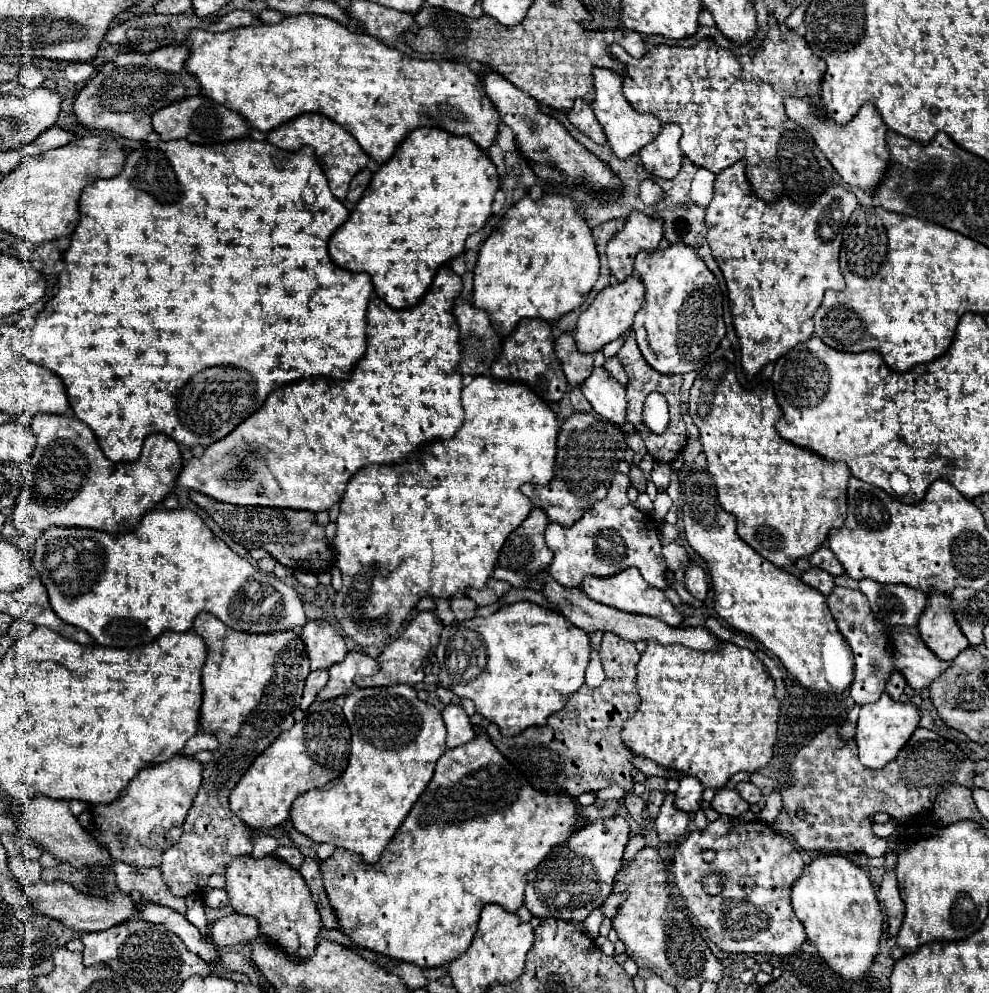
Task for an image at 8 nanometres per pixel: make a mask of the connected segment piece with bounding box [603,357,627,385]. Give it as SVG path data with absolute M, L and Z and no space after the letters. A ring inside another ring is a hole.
M617 357L607 359L603 367L605 367L605 371L607 371L607 373L617 381L617 383L627 385L627 373L625 373L625 369L623 369L623 365L619 363L619 359L617 359Z

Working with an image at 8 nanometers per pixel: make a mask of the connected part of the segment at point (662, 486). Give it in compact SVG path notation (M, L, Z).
M655 463L651 479L657 485L657 491L667 491L667 487L669 487L669 465Z

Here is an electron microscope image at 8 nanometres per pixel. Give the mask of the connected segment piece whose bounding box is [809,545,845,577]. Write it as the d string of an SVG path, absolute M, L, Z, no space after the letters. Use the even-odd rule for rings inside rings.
M823 545L821 549L817 549L817 551L809 557L809 561L811 561L811 565L827 571L827 573L833 575L833 577L845 573L845 571L843 571L843 565L835 559L835 555L831 553L831 549L829 549L827 545Z

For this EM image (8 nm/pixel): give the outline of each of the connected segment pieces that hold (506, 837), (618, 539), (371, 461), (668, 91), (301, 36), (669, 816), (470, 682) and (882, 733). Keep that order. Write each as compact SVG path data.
M477 735L467 745L447 749L441 755L441 759L437 761L437 767L435 767L435 775L429 781L425 793L417 799L417 803L413 805L413 809L409 811L409 815L401 823L399 831L391 839L391 845L383 851L383 855L379 857L379 861L375 865L367 865L365 861L361 861L359 855L355 855L351 851L345 851L345 849L335 849L335 853L327 861L319 863L325 893L329 897L329 903L333 907L333 911L337 913L337 929L343 931L351 939L353 947L363 947L367 951L375 951L375 953L385 955L387 959L391 959L395 963L415 963L421 969L425 969L425 967L445 967L451 961L459 959L469 949L471 939L477 931L479 913L485 905L497 903L503 909L513 911L513 913L523 905L523 891L525 891L525 883L527 883L527 873L531 869L535 869L555 845L561 845L569 839L569 833L575 831L577 821L579 821L577 803L571 797L567 797L567 795L543 795L541 791L535 791L529 785L529 781L523 775L519 775L519 771L509 761L505 761L505 757L495 749L495 745L489 741L487 735Z
M617 473L613 477L613 499L607 497L603 501L597 501L597 505L591 505L573 527L561 527L557 523L547 525L545 543L553 551L549 573L555 581L567 585L569 589L581 589L583 577L587 575L611 577L629 567L637 567L649 585L657 589L669 587L665 579L667 565L661 555L661 543L657 537L657 523L651 519L651 515L631 505L627 489L629 477Z
M443 265L437 271L437 277L433 279L433 285L429 287L429 293L425 293L423 301L411 309L391 309L389 305L385 305L385 301L381 301L379 297L371 299L369 307L367 307L367 353L365 357L357 363L357 367L353 369L351 377L345 381L332 381L325 377L312 377L318 378L318 381L313 381L311 378L297 381L297 383L289 383L283 387L277 387L267 401L263 403L263 407L253 413L249 419L245 419L235 431L231 431L225 439L209 445L205 449L205 453L199 459L191 459L177 483L181 487L187 489L195 489L199 493L205 493L217 501L223 503L233 503L233 505L261 505L261 507L281 507L281 509L299 509L299 511L327 511L331 509L343 495L347 481L361 469L367 465L405 465L405 469L409 471L417 471L419 469L419 459L415 459L413 455L425 445L425 443L433 443L433 441L445 441L449 437L455 437L457 429L463 425L463 407L461 407L461 389L463 389L463 375L457 369L459 359L461 359L461 349L459 349L459 329L457 329L457 321L453 317L453 305L455 299L459 297L463 285L461 285L461 277L455 275L449 265Z
M769 19L769 23L769 37L747 57L737 57L731 51L717 47L713 39L703 39L695 47L659 45L643 59L633 59L627 65L623 93L635 111L651 113L661 123L681 125L681 151L693 165L709 169L717 175L735 161L745 159L747 179L751 181L751 189L759 199L777 203L785 195L799 205L811 205L829 185L833 185L833 165L829 165L827 157L817 149L811 135L787 117L783 97L805 97L823 109L821 77L825 75L825 61L813 55L809 43L801 35L791 29L781 31L773 19Z
M295 15L277 25L237 27L225 33L193 31L187 41L191 57L187 59L185 69L199 79L205 95L237 111L253 129L263 133L277 129L301 113L321 113L349 131L361 149L379 165L383 165L417 127L441 127L457 137L467 135L483 151L487 151L499 135L501 117L489 97L485 97L483 83L465 63L411 59L405 53L383 45L375 37L347 29L333 19Z
M665 795L661 813L655 819L655 831L663 843L679 841L681 837L685 837L689 833L689 817L687 817L687 813L675 809L673 797L675 795Z
M519 601L489 617L473 617L469 621L453 621L451 625L445 625L441 641L435 649L439 663L437 683L461 699L471 699L475 703L475 711L495 723L499 731L509 737L527 727L545 725L547 717L565 707L569 695L585 683L589 653L589 635L585 631L577 629L555 611L543 609L529 601Z
M883 693L877 703L863 705L859 711L857 737L855 737L861 763L869 769L883 769L889 761L893 761L893 757L897 757L901 747L909 741L909 737L919 725L919 717L921 711L915 705L893 701L887 693Z

